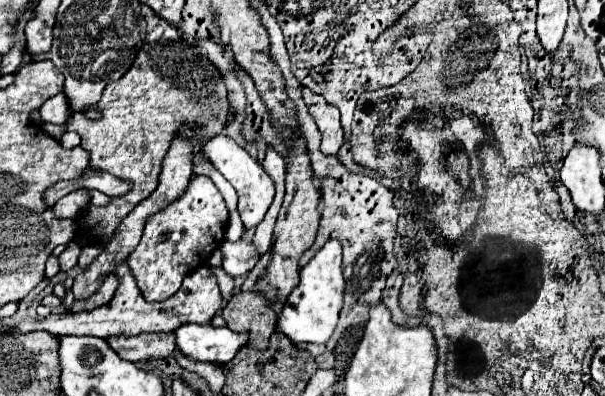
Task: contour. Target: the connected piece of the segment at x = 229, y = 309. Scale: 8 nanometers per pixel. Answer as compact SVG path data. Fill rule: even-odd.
M257 291L233 295L233 299L223 309L223 317L229 329L249 331L247 345L259 349L269 345L269 337L277 327L277 313L273 311L273 303Z

